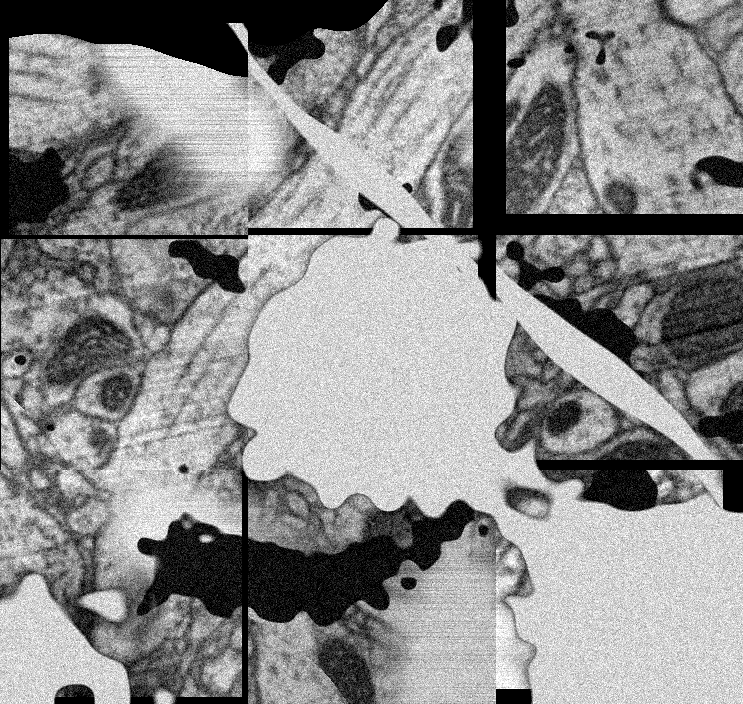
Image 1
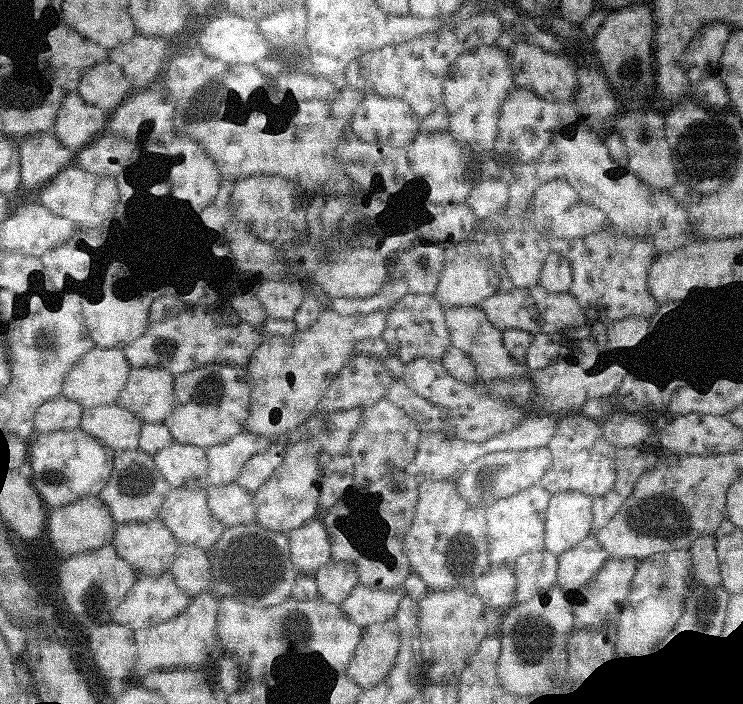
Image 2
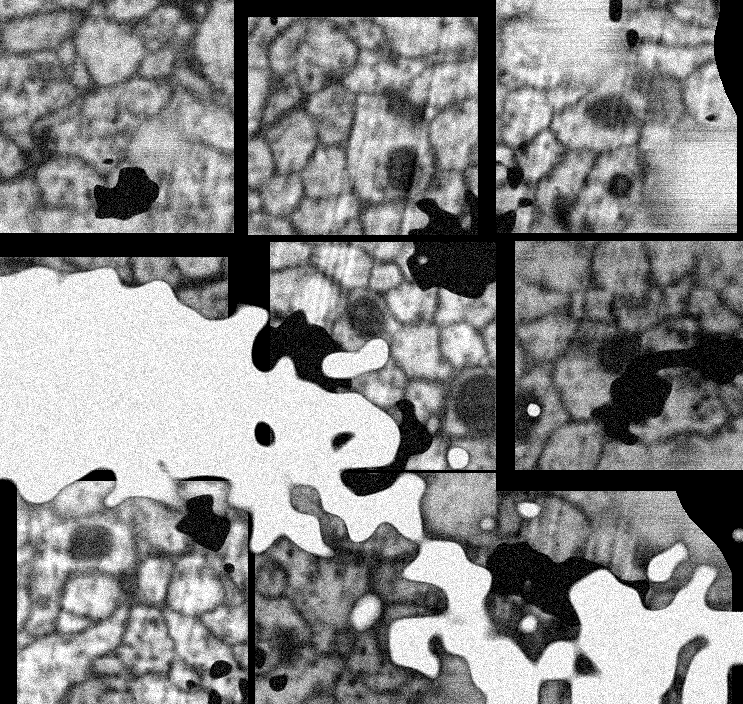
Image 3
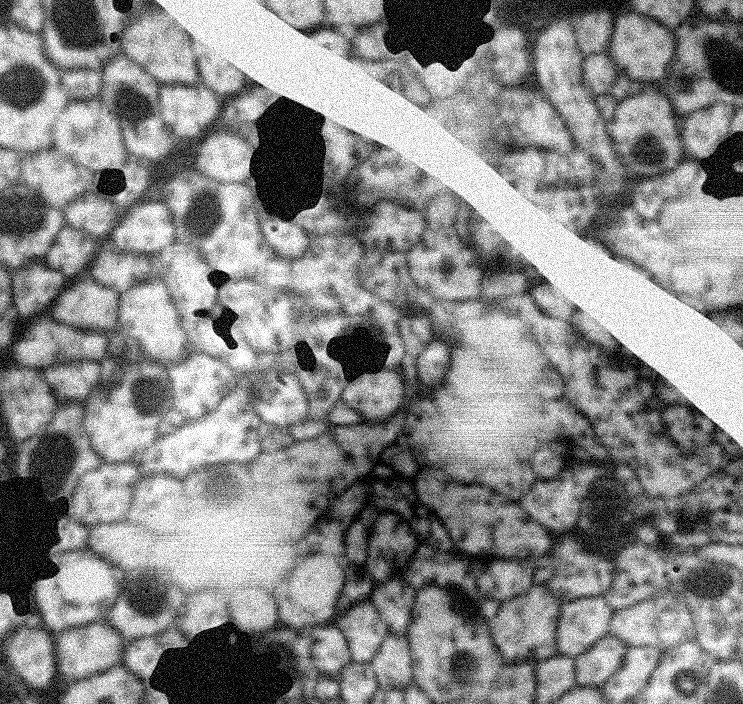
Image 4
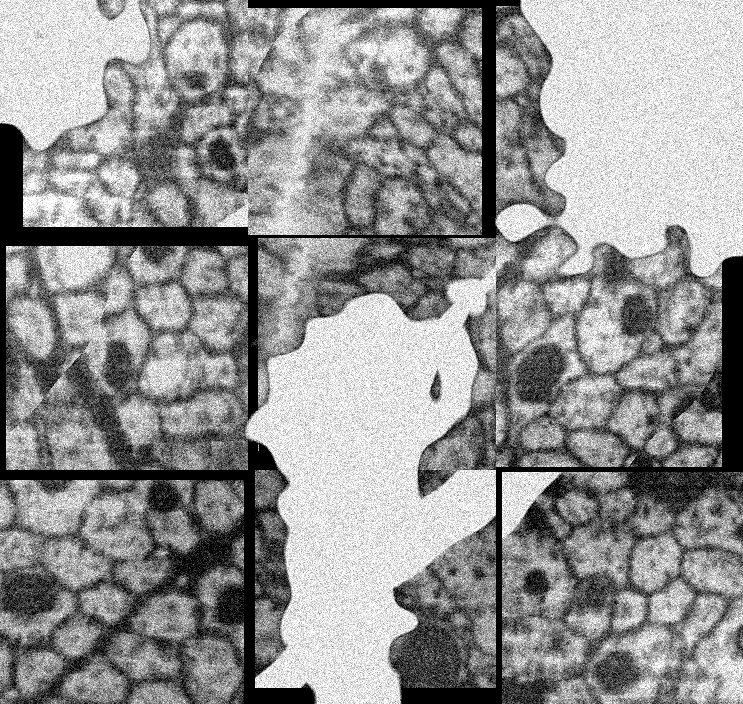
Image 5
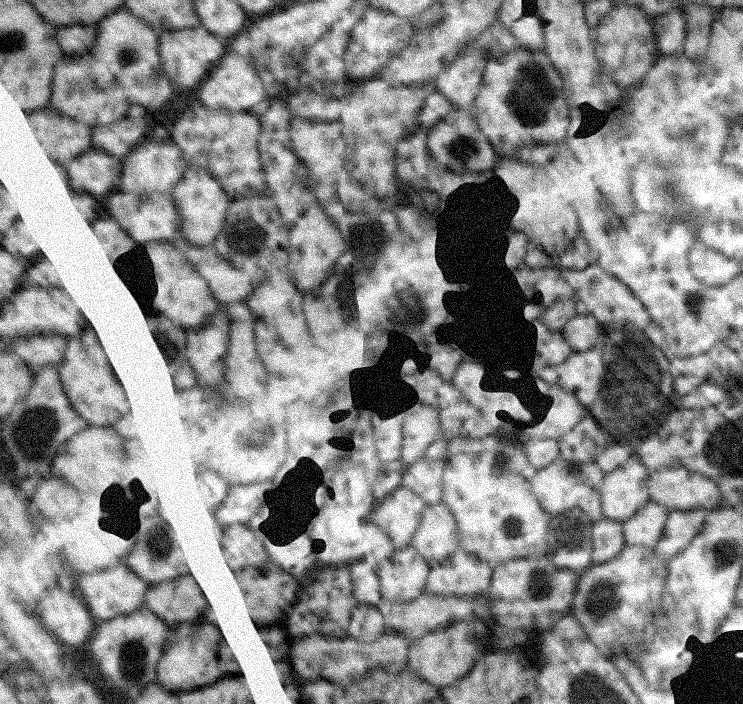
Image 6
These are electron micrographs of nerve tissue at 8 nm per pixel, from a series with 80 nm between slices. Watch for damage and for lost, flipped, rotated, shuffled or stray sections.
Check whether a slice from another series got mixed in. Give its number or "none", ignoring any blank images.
1

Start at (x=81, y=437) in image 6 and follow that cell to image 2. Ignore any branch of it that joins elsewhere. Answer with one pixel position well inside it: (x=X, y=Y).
(x=100, y=377)

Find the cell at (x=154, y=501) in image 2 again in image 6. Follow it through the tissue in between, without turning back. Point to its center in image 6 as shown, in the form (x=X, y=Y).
(x=164, y=551)

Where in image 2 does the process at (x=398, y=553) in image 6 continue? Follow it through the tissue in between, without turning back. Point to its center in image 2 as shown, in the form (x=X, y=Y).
(x=336, y=581)

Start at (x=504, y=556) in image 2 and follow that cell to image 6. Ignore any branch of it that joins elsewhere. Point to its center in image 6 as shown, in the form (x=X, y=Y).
(x=562, y=486)

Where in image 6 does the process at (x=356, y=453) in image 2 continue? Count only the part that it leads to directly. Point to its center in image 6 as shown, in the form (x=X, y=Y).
(x=421, y=426)

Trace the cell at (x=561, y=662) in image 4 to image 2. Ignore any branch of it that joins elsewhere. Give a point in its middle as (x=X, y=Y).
(x=537, y=572)

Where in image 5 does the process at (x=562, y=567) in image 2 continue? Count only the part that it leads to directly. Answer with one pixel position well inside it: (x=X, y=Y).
(x=671, y=607)

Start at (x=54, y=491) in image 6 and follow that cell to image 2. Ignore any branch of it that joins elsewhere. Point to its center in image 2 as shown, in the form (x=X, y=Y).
(x=60, y=413)

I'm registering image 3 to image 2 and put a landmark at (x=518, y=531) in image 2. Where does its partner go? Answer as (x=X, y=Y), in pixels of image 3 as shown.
(x=461, y=147)

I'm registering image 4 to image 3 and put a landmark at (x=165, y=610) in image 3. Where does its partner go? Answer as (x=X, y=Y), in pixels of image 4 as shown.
(x=442, y=402)

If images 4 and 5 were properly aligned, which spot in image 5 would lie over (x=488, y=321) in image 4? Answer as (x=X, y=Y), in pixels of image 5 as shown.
(x=46, y=200)

